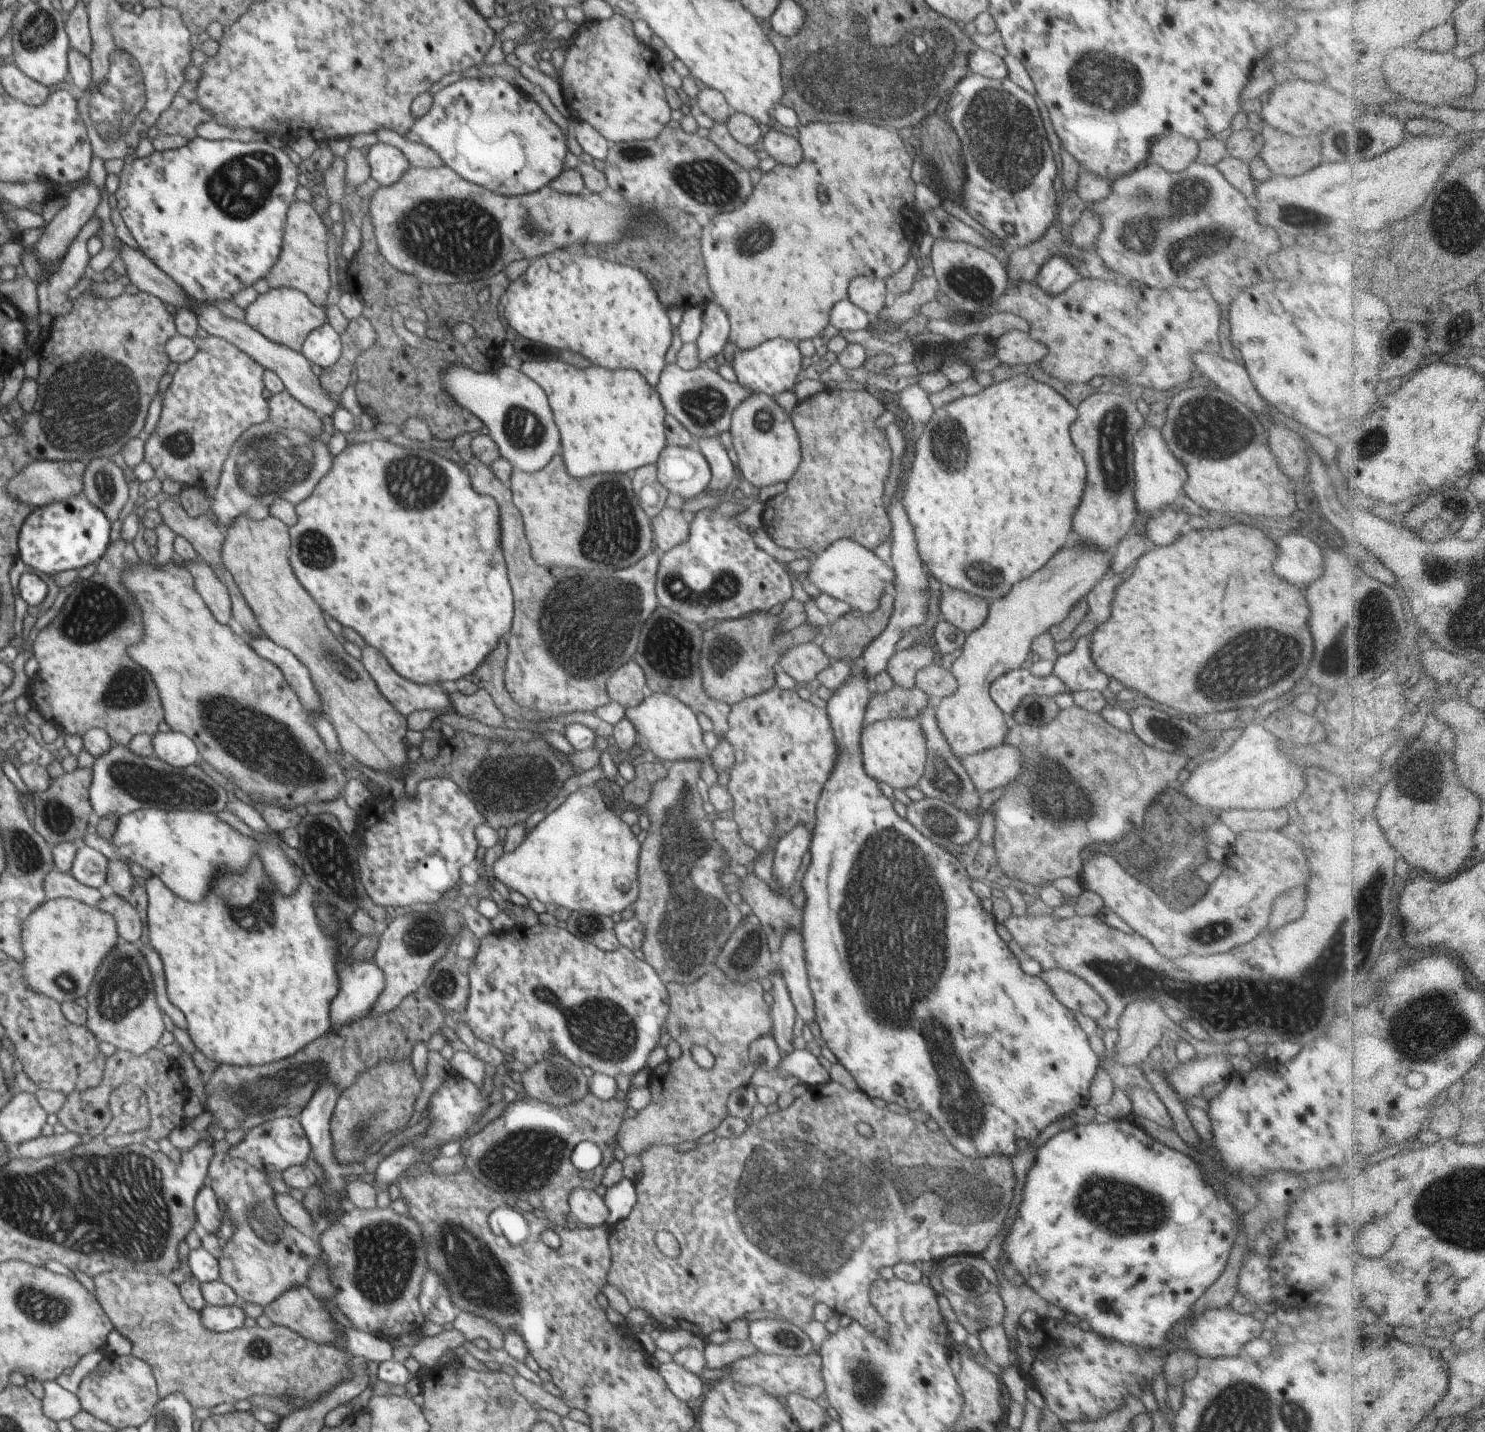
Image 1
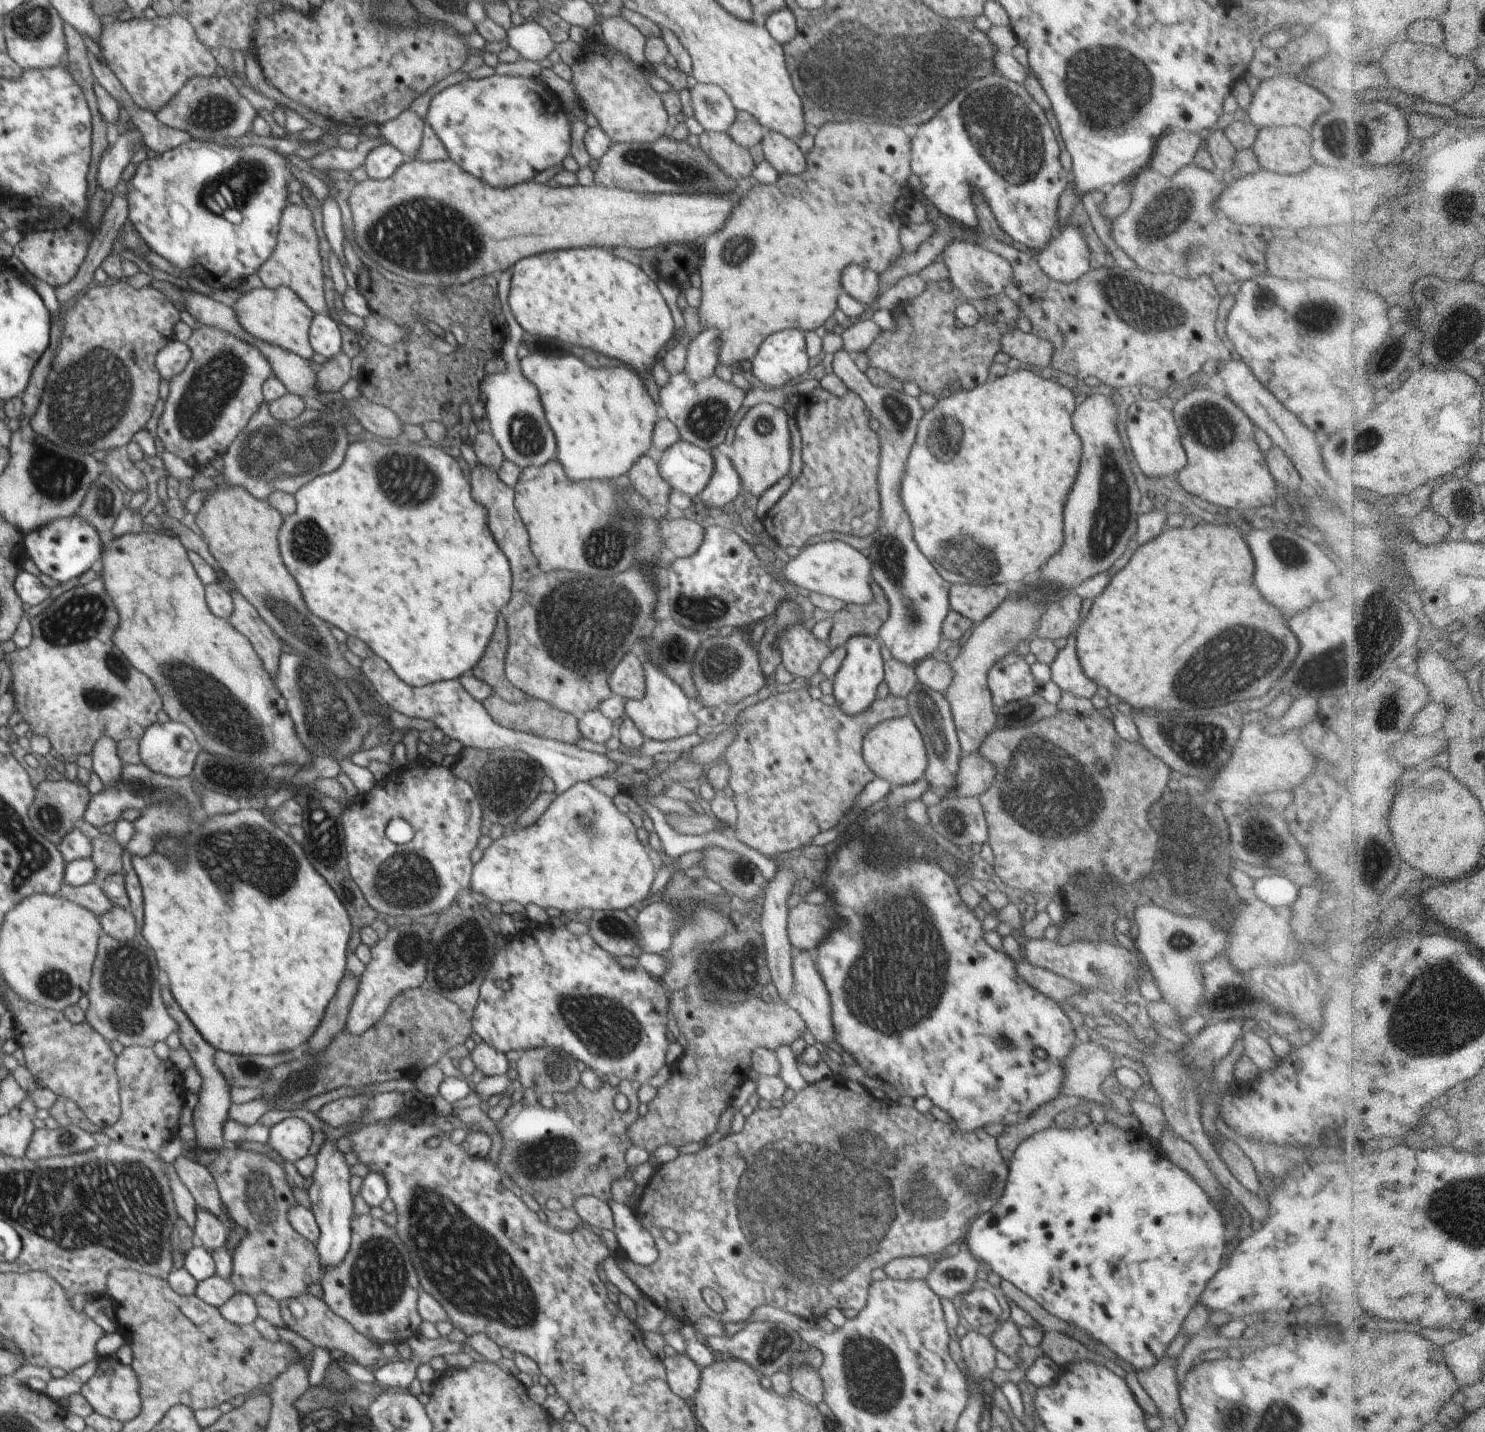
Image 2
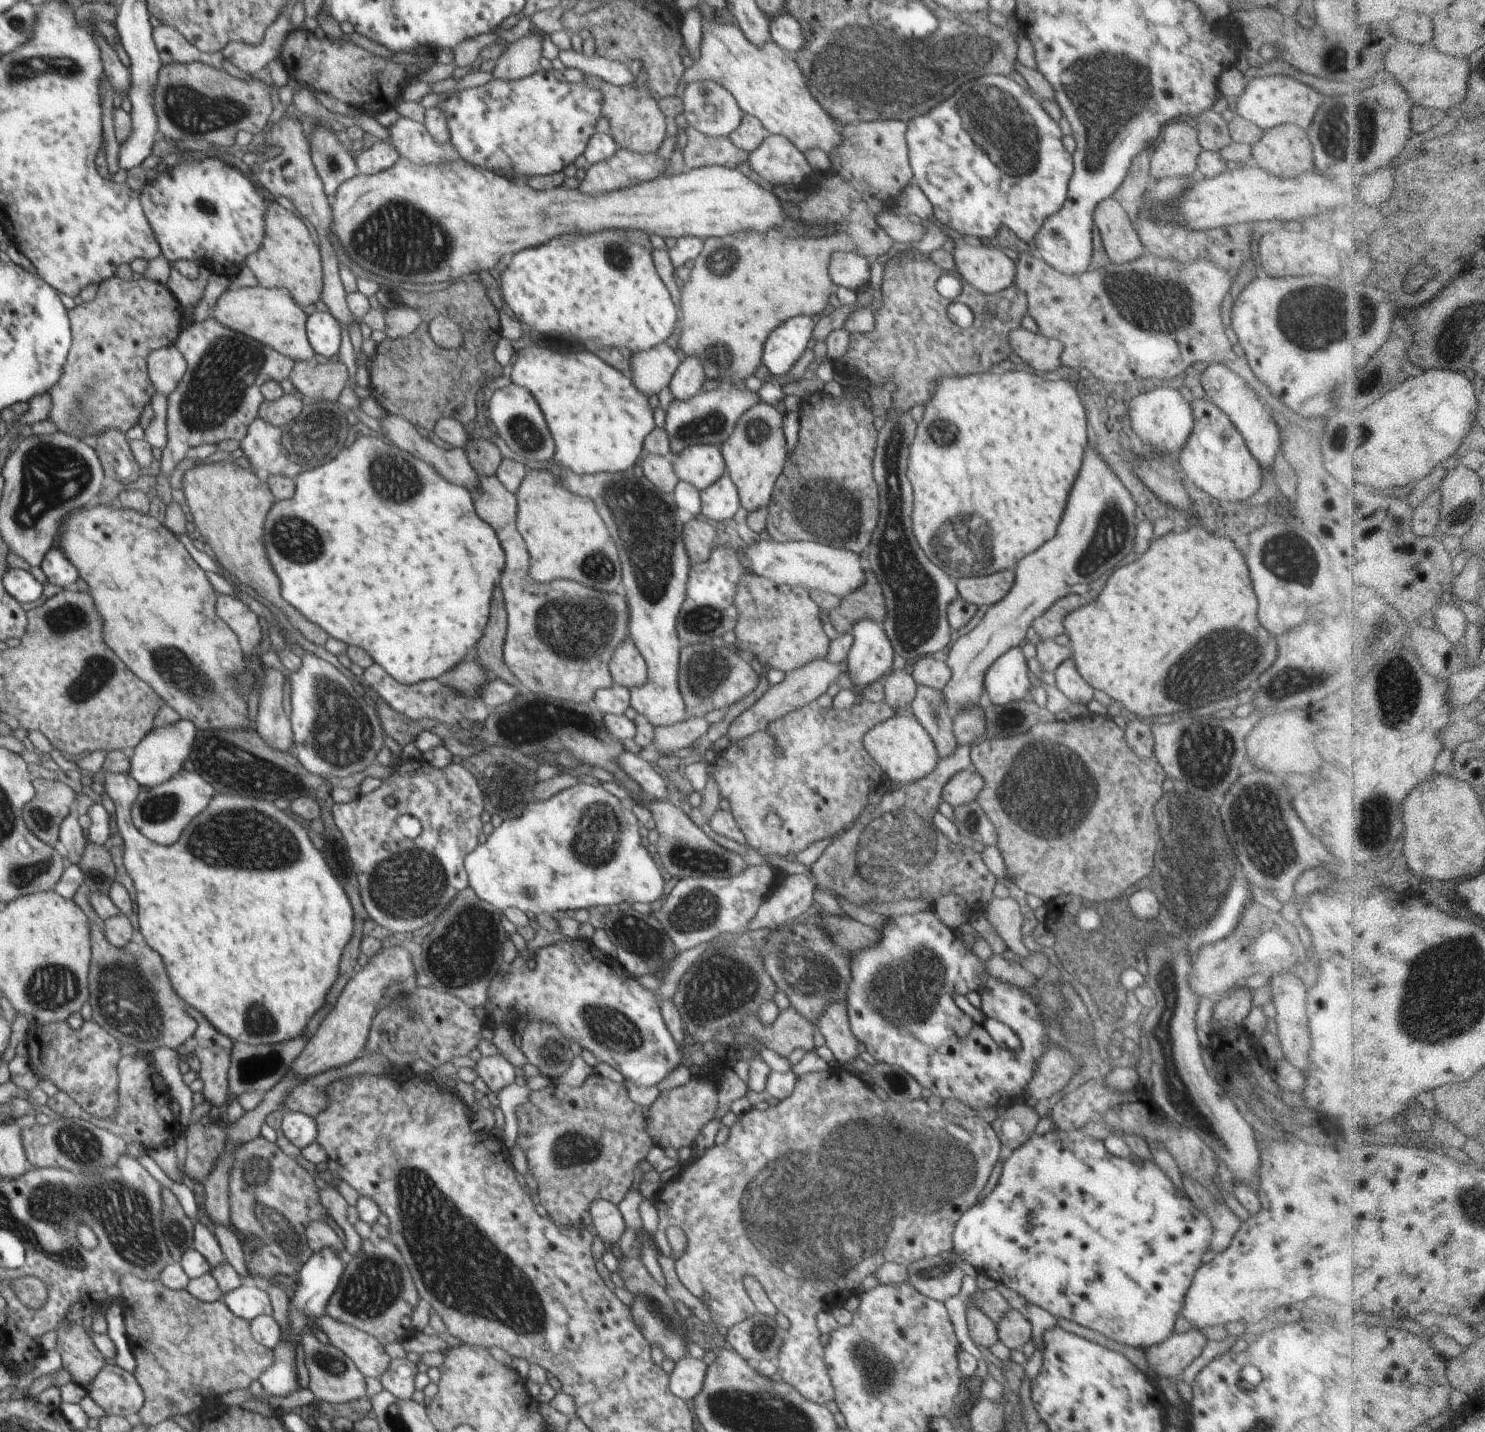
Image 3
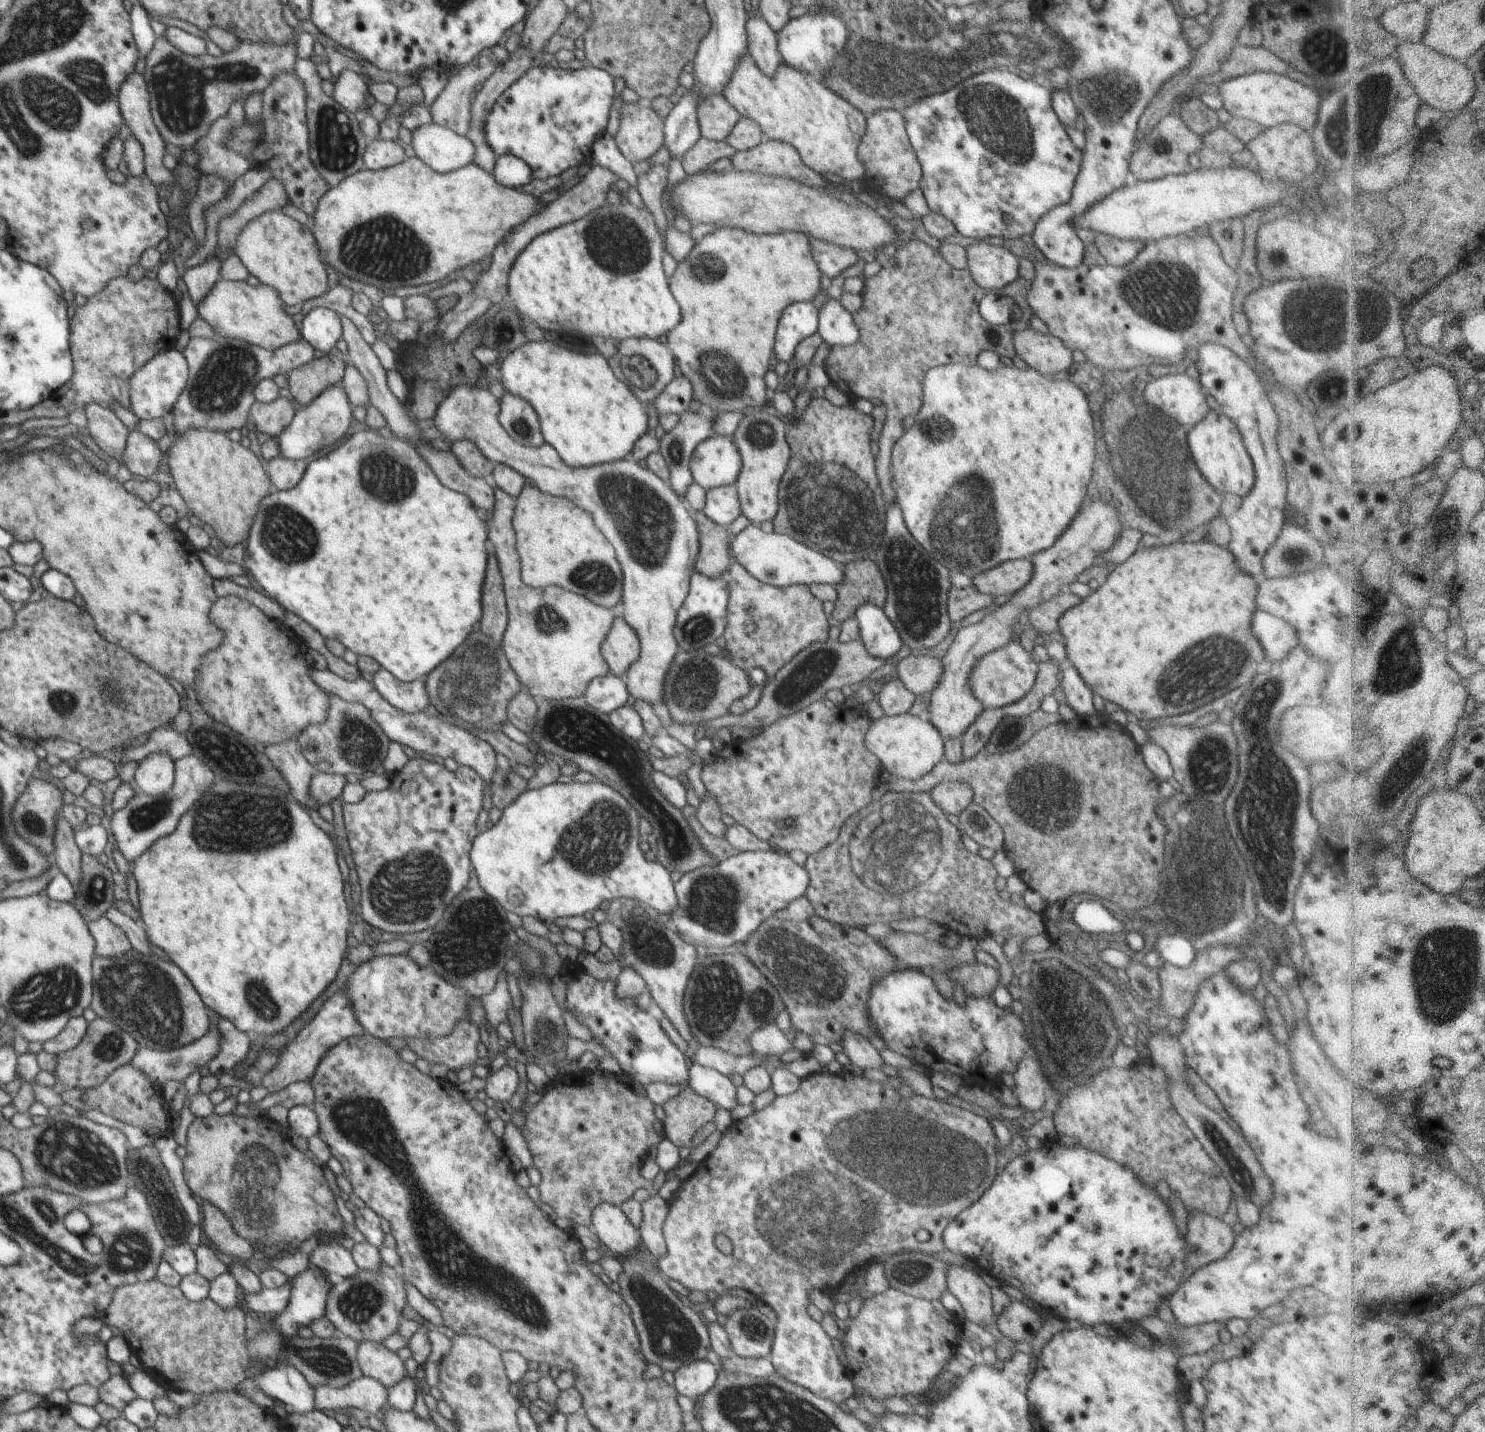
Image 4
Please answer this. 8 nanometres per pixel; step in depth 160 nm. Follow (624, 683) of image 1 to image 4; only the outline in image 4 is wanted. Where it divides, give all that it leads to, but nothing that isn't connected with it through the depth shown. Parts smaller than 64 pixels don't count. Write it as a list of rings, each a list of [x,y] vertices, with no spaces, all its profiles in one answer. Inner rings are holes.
[[[616,617],[601,646],[610,674],[619,677],[628,672],[639,659],[640,651],[639,638],[634,629],[622,617]]]

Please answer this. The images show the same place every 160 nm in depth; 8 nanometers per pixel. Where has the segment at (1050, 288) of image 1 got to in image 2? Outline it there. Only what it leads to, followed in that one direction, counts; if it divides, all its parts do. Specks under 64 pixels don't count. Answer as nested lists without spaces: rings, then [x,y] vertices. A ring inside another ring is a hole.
[[[1077,220],[1058,228],[1037,261],[1057,283],[1078,280],[1090,267],[1090,249],[1079,232]]]

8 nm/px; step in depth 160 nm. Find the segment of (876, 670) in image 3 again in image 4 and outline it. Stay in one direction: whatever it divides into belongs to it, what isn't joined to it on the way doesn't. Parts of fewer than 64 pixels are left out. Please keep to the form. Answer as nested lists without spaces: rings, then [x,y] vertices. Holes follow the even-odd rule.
[[[872,603],[860,605],[854,618],[859,624],[859,640],[870,656],[887,659],[902,648],[902,639],[886,613]]]

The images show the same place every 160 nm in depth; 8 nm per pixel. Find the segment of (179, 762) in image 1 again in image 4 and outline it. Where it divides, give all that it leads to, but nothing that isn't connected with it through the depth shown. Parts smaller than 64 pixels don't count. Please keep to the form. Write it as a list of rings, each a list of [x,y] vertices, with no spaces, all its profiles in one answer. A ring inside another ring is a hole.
[[[153,752],[138,762],[132,778],[136,788],[149,795],[161,795],[172,788],[175,761],[167,752]]]

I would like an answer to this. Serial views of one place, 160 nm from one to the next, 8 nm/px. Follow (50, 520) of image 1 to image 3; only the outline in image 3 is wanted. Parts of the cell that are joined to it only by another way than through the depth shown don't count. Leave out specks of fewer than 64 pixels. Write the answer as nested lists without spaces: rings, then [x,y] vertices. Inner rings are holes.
[[[58,545],[50,547],[39,564],[48,582],[62,586],[62,588],[75,588],[79,577],[79,570],[71,564],[70,559],[63,553]]]

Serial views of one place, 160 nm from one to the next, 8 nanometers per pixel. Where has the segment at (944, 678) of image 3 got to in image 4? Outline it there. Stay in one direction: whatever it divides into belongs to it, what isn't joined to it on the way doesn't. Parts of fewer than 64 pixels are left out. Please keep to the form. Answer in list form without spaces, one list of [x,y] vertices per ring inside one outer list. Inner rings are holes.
[[[928,654],[903,658],[896,666],[895,675],[915,695],[933,692],[943,673],[941,659]]]

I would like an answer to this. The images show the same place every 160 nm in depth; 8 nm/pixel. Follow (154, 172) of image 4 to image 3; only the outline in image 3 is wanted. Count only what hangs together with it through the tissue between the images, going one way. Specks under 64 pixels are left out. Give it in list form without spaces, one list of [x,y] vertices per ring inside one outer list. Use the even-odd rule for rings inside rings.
[[[108,41],[100,42],[100,48],[102,48],[102,60],[105,76],[110,81],[110,84],[118,90],[118,92],[120,92],[120,90],[125,90],[127,92],[127,96],[122,100],[121,107],[130,113],[130,71],[126,66],[124,66],[124,64],[122,64],[120,59],[118,59],[115,48]]]

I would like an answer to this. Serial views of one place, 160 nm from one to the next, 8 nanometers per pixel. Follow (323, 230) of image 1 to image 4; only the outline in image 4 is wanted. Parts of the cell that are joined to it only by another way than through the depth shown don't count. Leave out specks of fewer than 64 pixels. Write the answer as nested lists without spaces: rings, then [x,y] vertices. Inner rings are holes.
[[[280,209],[266,211],[250,220],[237,237],[235,254],[265,285],[274,287],[286,306],[298,306],[306,300],[322,296],[331,287],[310,224],[300,223]]]

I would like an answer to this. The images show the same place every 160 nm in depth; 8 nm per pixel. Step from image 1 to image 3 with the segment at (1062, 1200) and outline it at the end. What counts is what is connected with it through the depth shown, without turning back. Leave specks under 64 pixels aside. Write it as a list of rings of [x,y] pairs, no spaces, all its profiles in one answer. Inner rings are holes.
[[[1056,1128],[1054,1131],[1045,1132],[1043,1135],[1038,1135],[1037,1133],[1034,1136],[1031,1136],[1027,1141],[1021,1144],[1020,1147],[1014,1149],[1012,1155],[1008,1160],[1003,1162],[1002,1174],[1000,1176],[997,1186],[989,1192],[982,1204],[976,1204],[971,1209],[968,1209],[961,1217],[960,1220],[955,1224],[955,1229],[953,1230],[953,1250],[952,1252],[956,1254],[961,1260],[965,1260],[968,1264],[972,1264],[975,1270],[980,1274],[988,1275],[990,1278],[993,1278],[998,1283],[1005,1284],[1008,1288],[1016,1290],[1018,1294],[1021,1294],[1026,1298],[1026,1300],[1036,1306],[1040,1306],[1050,1312],[1054,1317],[1068,1318],[1076,1324],[1081,1324],[1088,1328],[1097,1330],[1100,1334],[1106,1335],[1110,1340],[1114,1342],[1119,1342],[1120,1344],[1126,1344],[1126,1346],[1132,1346],[1132,1348],[1142,1349],[1143,1351],[1154,1344],[1163,1344],[1163,1342],[1174,1333],[1174,1324],[1180,1316],[1180,1310],[1183,1309],[1183,1304],[1185,1302],[1185,1294],[1192,1284],[1194,1275],[1196,1271],[1204,1264],[1205,1260],[1209,1257],[1209,1246],[1213,1237],[1213,1226],[1212,1221],[1208,1218],[1208,1215],[1197,1209],[1194,1206],[1193,1200],[1186,1194],[1185,1191],[1181,1191],[1176,1188],[1172,1183],[1172,1180],[1158,1167],[1154,1161],[1141,1159],[1138,1163],[1133,1161],[1129,1157],[1117,1157],[1112,1155],[1106,1147],[1104,1147],[1104,1141],[1096,1139],[1090,1135],[1084,1135],[1080,1129],[1075,1129],[1072,1132],[1060,1131]]]

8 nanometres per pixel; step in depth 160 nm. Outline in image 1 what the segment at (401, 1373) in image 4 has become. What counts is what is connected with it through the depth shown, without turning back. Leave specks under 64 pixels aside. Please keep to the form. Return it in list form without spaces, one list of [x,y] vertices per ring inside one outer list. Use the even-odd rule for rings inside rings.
[[[298,1285],[280,1294],[269,1305],[263,1307],[263,1313],[270,1318],[274,1325],[288,1327],[291,1331],[318,1344],[331,1343],[341,1335],[342,1326],[332,1319],[324,1303],[314,1296],[308,1285]]]

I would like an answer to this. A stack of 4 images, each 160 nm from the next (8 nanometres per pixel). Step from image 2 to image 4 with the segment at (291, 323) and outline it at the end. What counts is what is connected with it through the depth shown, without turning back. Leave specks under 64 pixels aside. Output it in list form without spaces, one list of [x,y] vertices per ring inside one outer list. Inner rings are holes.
[[[218,279],[211,288],[208,296],[197,306],[199,315],[210,324],[216,334],[222,337],[243,340],[244,342],[275,351],[277,348],[300,341],[303,336],[301,330],[295,326],[292,315],[286,313],[279,292],[270,285],[260,283],[250,285],[246,281],[227,281]]]

